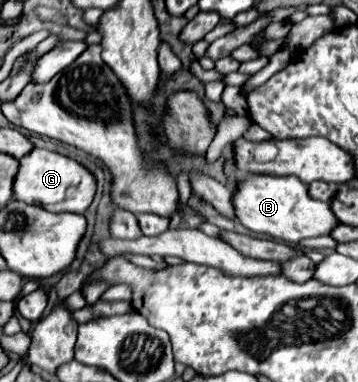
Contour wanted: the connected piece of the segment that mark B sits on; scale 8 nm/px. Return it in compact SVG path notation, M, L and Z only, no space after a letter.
M248 175L240 181L234 207L238 221L252 233L270 235L272 239L284 243L298 243L300 239L330 235L330 231L340 223L328 203L312 199L308 195L308 185L300 183L296 177L276 177L276 175Z

